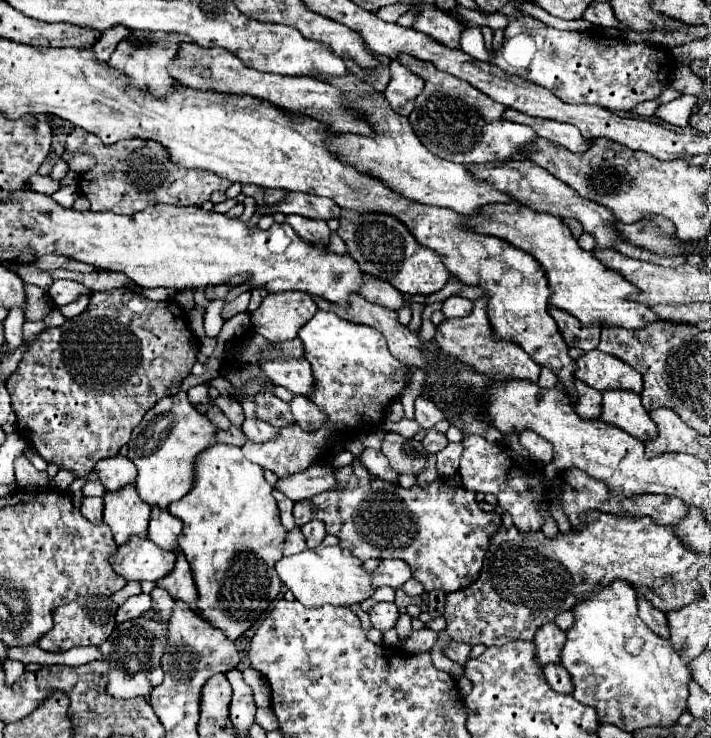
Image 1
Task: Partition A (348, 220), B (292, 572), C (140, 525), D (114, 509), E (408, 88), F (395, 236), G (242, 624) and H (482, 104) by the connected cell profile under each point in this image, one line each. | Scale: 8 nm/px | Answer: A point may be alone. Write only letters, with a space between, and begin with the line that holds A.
A F
B
C D
E
G
H

